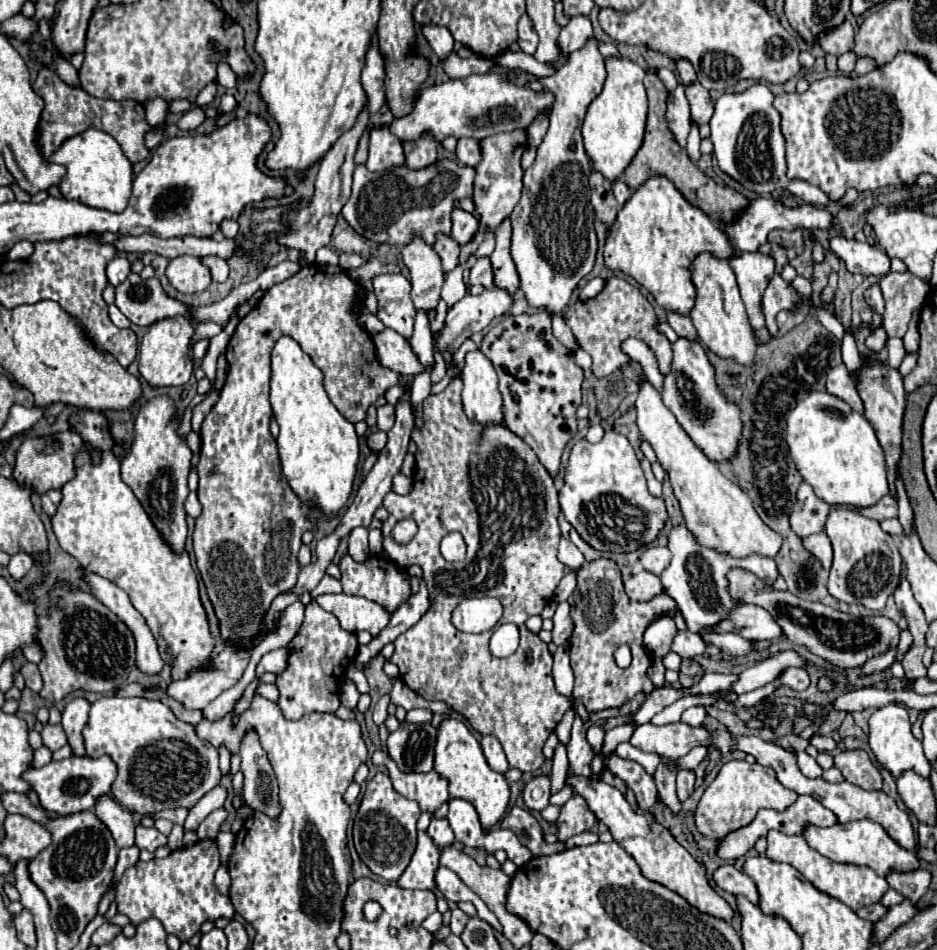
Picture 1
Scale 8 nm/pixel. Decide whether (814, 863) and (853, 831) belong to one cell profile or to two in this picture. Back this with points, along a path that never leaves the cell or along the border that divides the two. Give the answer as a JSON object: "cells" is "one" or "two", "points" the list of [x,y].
{"cells":"two","points":[[802,835],[814,850],[827,856],[831,861],[869,866],[876,874],[886,877]]}

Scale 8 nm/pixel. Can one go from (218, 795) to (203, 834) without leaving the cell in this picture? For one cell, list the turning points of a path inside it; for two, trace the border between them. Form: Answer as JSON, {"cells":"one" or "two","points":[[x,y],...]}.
{"cells":"two","points":[[196,831],[208,814],[223,808]]}

